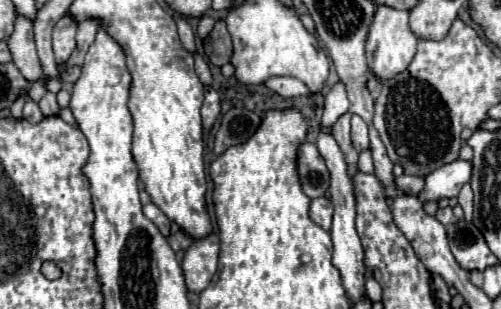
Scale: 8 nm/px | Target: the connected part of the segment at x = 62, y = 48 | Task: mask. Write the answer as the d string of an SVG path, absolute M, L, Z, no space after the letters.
M64 16L56 22L54 30L52 30L52 44L54 44L54 56L56 62L66 62L70 58L70 54L76 48L76 30L78 30L78 22L72 16Z

